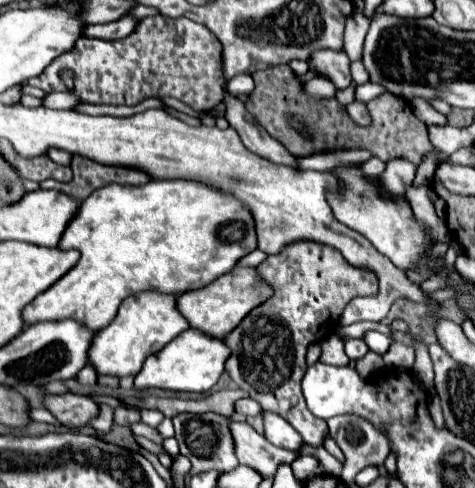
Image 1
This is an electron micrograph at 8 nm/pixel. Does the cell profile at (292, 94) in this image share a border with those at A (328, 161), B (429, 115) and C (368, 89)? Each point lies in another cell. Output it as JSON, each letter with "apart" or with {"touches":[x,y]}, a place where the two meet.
{"A":{"touches":[337,150]},"B":{"touches":[415,114]},"C":{"touches":[377,96]}}

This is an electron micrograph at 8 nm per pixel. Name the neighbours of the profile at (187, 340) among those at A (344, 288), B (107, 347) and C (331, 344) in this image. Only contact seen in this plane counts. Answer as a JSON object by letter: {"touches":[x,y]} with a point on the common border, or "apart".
{"A":{"touches":[230,353]},"B":{"touches":[161,349]},"C":"apart"}

